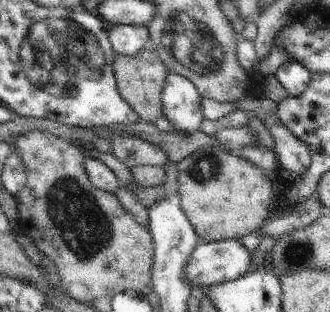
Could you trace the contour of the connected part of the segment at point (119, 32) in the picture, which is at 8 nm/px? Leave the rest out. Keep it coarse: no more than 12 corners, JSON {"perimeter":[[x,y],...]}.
{"perimeter":[[116,24],[108,33],[117,55],[136,56],[150,39],[142,25]]}

